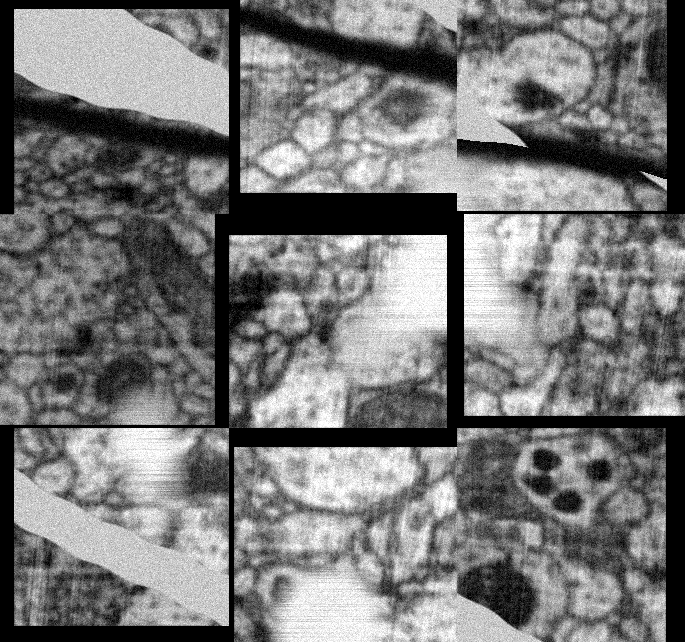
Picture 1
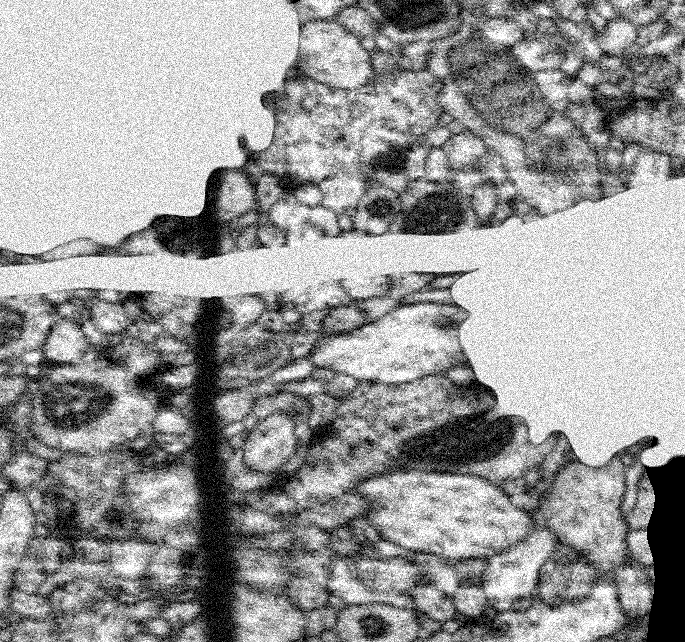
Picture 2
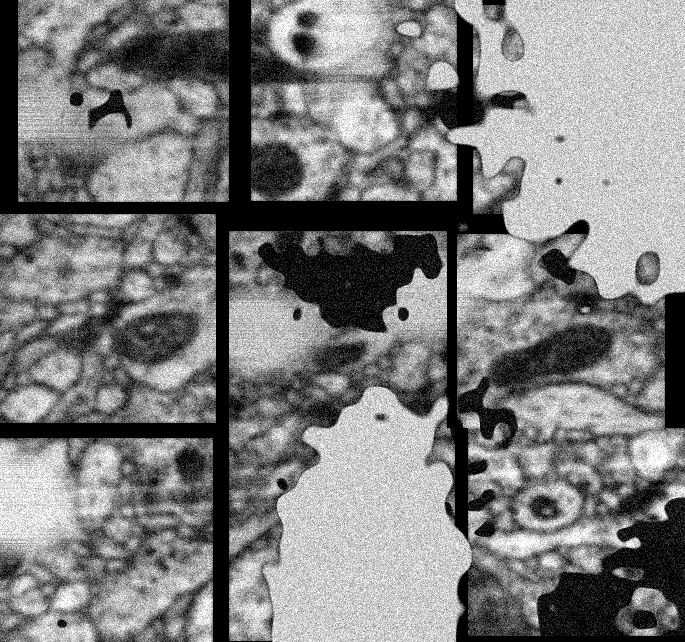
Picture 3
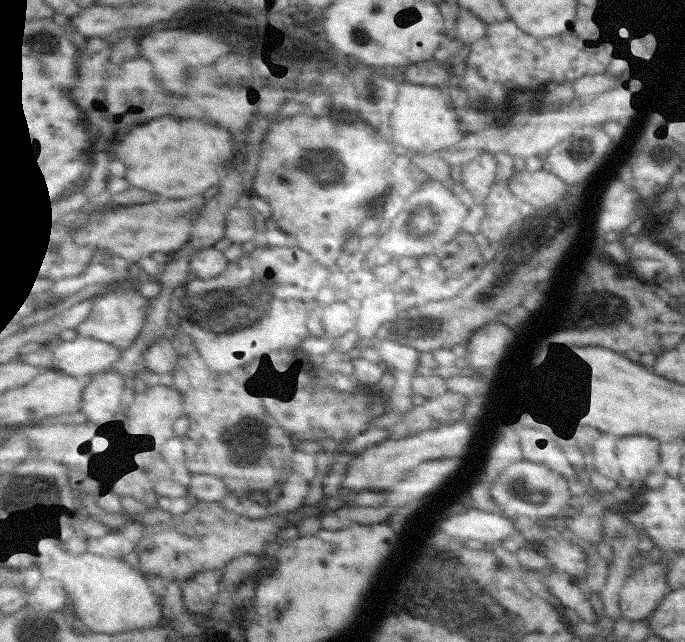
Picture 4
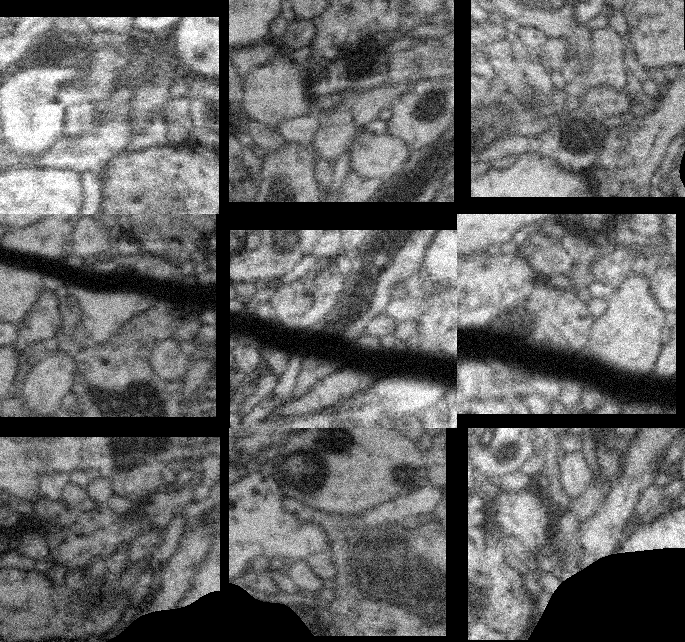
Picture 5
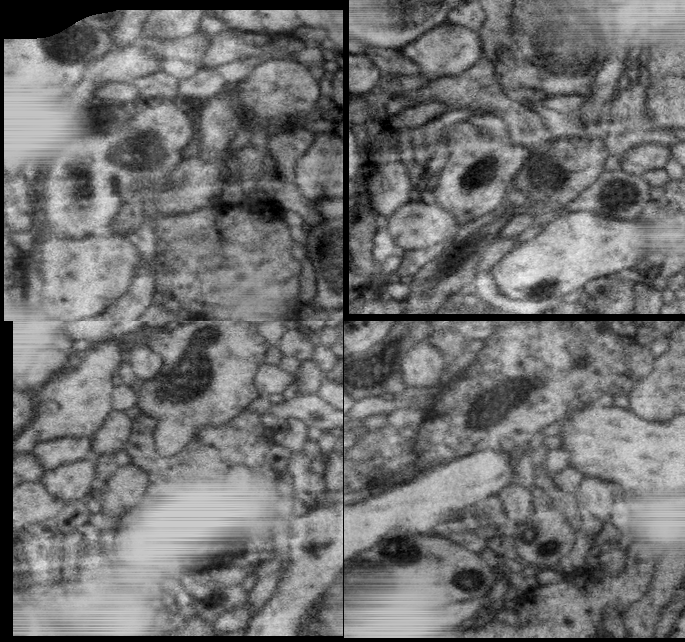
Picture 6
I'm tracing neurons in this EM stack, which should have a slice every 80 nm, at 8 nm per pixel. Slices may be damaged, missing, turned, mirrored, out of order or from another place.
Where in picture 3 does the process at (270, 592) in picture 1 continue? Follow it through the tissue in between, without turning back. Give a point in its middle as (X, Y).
(547, 506)

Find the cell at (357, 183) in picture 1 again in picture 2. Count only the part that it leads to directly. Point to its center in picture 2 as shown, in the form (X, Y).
(25, 469)

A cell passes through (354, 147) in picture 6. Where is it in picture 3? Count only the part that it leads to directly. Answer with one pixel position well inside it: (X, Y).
(363, 121)

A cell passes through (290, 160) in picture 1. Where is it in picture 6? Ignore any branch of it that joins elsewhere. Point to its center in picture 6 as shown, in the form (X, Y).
(54, 453)

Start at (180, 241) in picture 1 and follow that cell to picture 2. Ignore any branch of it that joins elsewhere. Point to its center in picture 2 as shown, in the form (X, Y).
(534, 57)

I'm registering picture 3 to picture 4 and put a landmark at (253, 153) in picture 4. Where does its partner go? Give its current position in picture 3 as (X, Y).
(206, 169)

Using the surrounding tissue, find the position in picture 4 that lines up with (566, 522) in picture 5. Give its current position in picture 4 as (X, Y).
(612, 567)

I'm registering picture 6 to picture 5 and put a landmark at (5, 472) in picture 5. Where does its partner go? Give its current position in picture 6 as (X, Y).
(79, 565)

